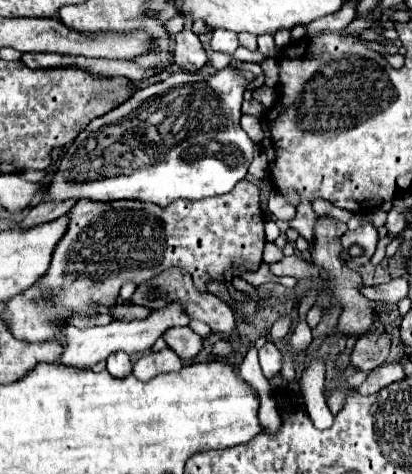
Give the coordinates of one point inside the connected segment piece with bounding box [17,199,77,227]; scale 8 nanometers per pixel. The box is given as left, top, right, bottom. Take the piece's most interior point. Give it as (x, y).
(44, 212)

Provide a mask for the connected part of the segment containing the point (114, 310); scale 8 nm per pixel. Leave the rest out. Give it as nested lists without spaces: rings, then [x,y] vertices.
[[[115,305],[111,307],[111,315],[115,319],[123,319],[123,321],[133,321],[133,319],[145,319],[151,311],[141,307],[141,305]]]

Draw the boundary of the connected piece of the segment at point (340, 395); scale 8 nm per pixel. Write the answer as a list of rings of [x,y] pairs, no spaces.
[[[333,391],[327,397],[327,405],[329,405],[329,409],[331,409],[331,413],[335,415],[339,409],[341,409],[341,405],[345,402],[345,393],[342,391]]]

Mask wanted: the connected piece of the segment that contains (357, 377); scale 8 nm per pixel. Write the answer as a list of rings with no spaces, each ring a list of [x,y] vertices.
[[[373,331],[369,335],[363,335],[357,339],[353,347],[350,361],[355,363],[356,373],[347,378],[350,387],[359,387],[365,381],[369,371],[385,363],[389,355],[389,335]]]

